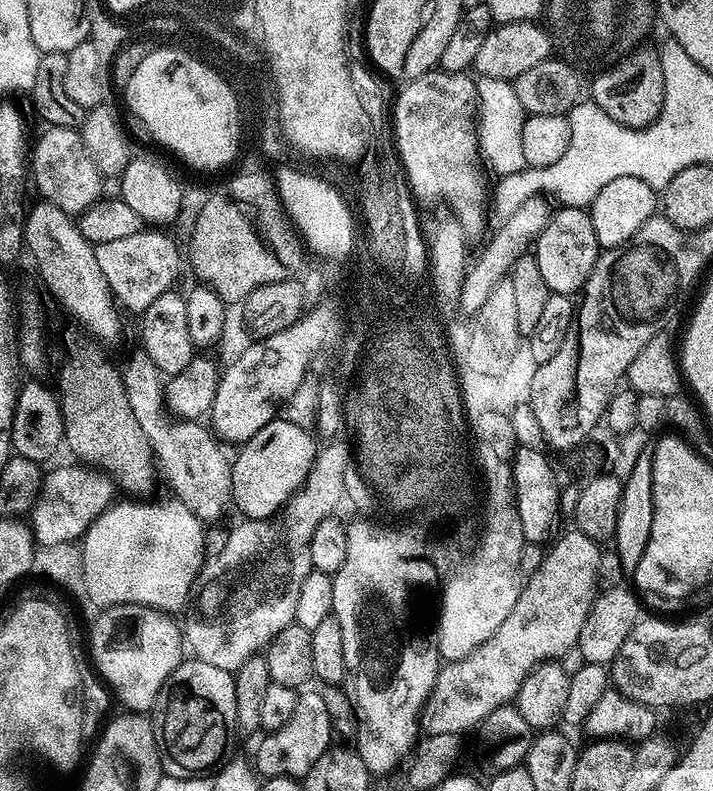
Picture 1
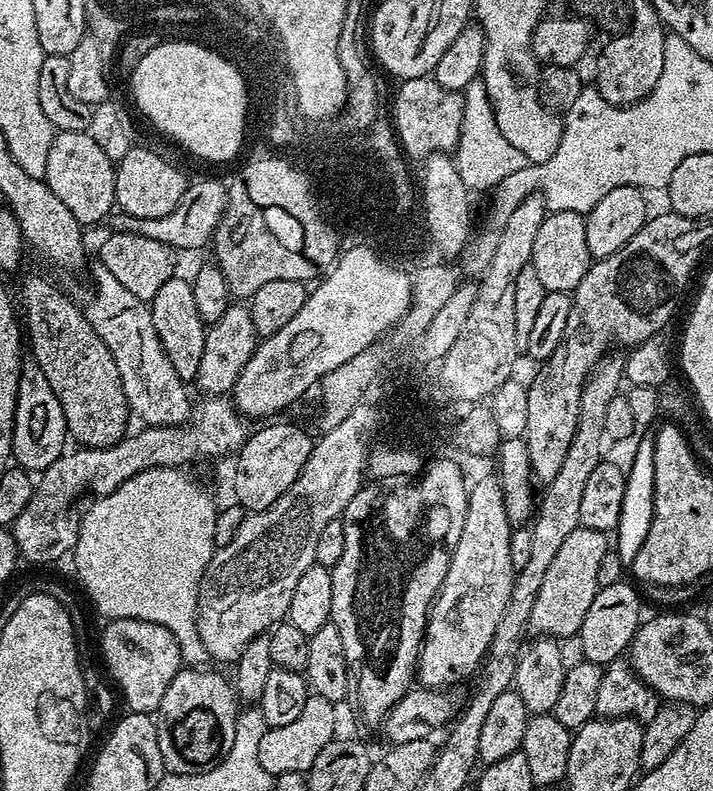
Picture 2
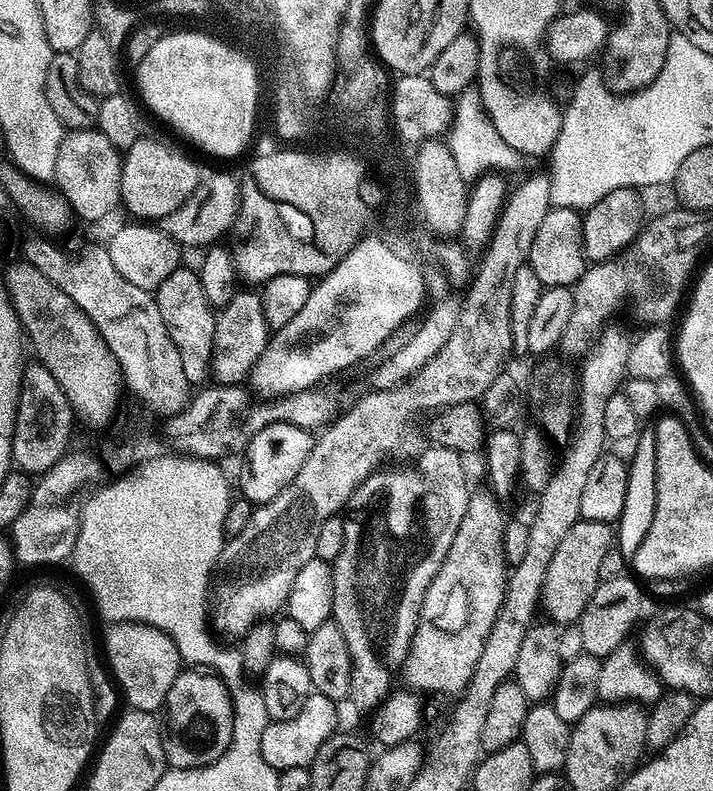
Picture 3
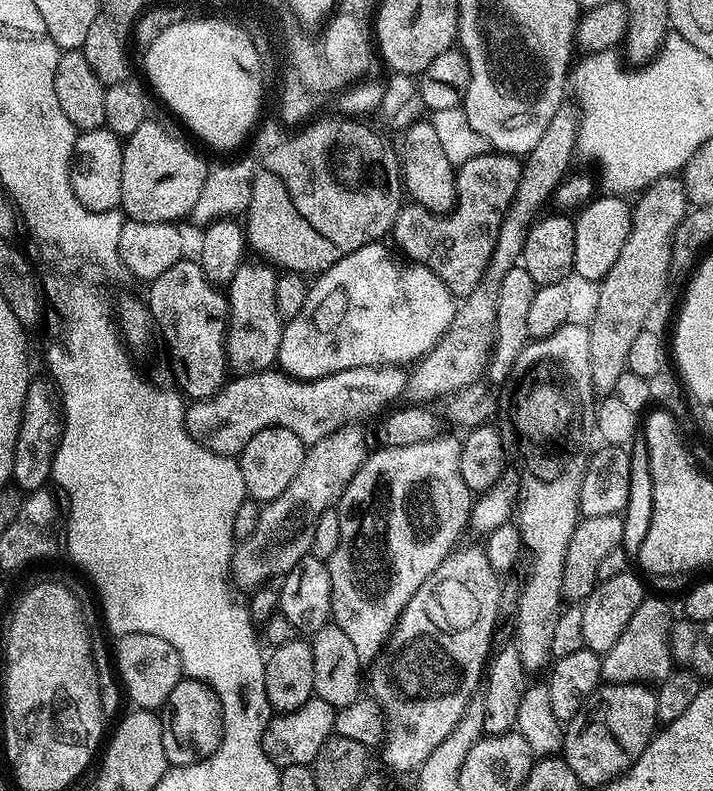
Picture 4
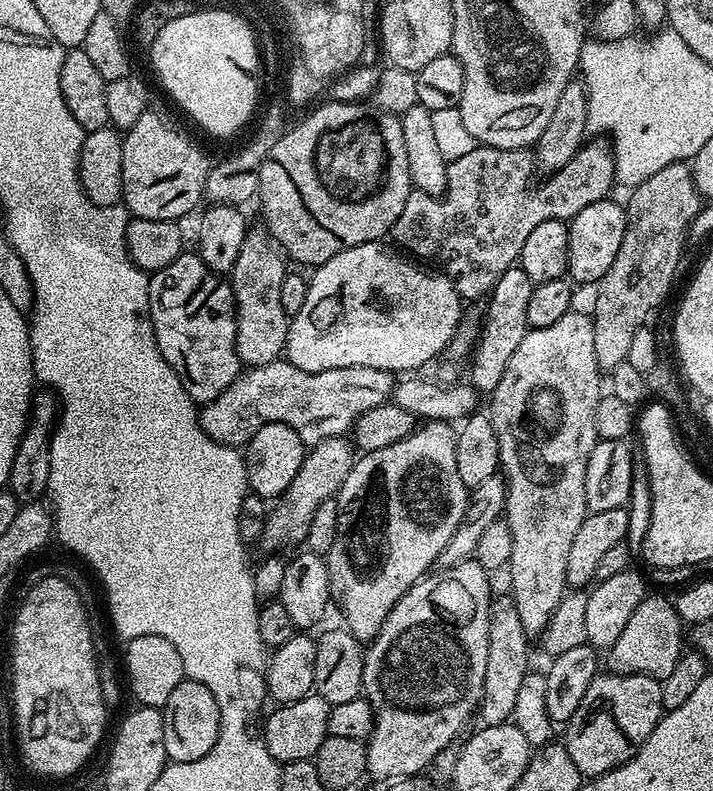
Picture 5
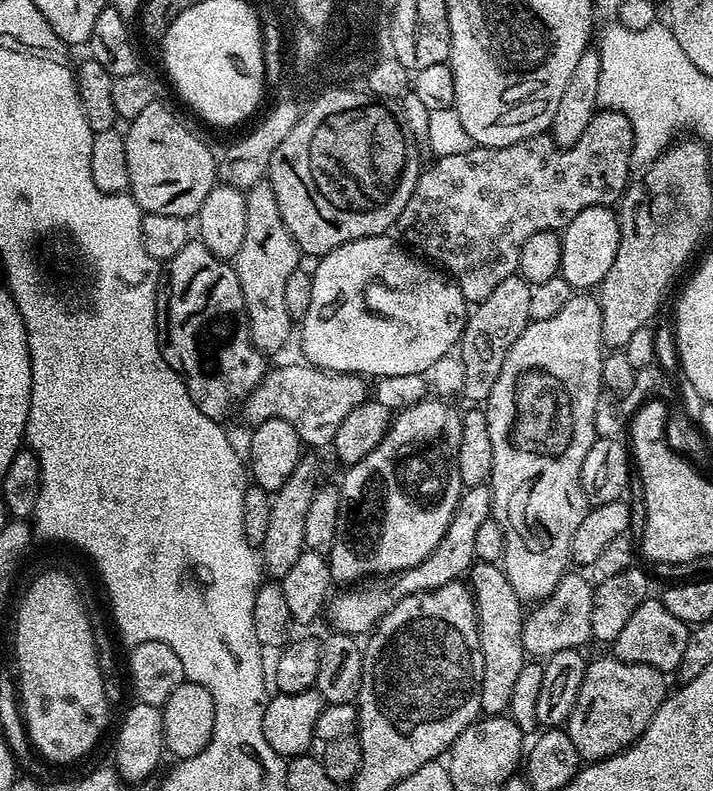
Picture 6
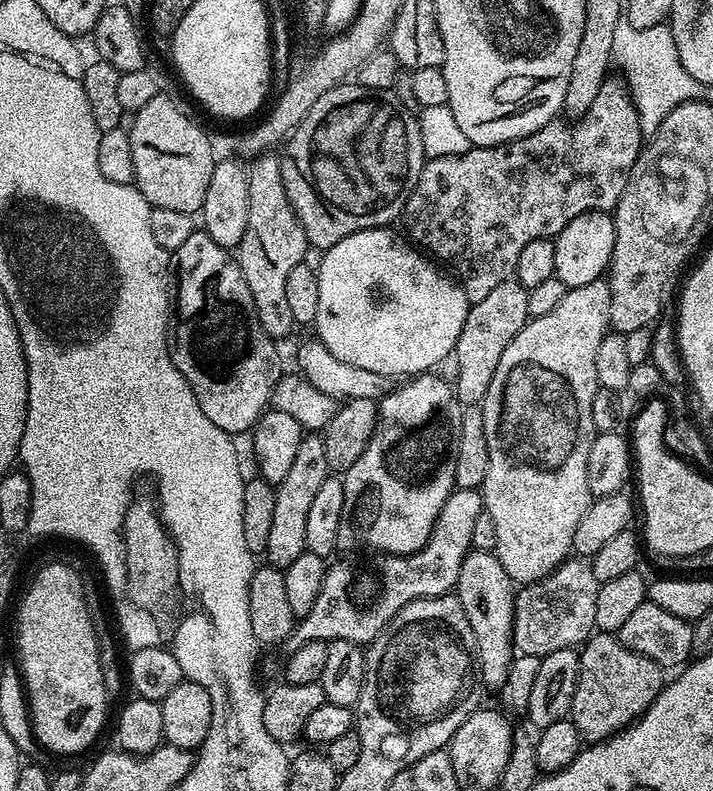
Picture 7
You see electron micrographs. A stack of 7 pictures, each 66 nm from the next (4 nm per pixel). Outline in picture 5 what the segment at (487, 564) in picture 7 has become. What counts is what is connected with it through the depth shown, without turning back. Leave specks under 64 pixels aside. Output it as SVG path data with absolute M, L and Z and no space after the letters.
M497 595L492 601L490 638L486 654L486 678L482 686L478 709L478 720L480 716L481 725L498 726L511 721L514 706L518 703L518 689L522 686L522 678L526 678L530 670L528 644L530 644L530 637L522 630L522 618L518 618L518 610L512 603L511 595Z

